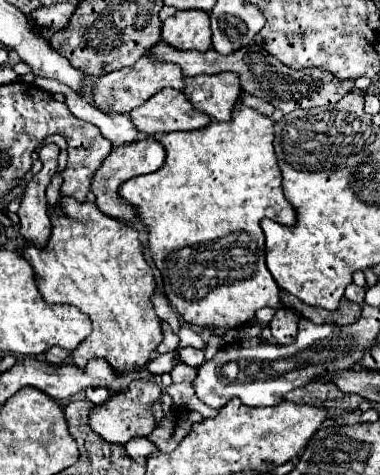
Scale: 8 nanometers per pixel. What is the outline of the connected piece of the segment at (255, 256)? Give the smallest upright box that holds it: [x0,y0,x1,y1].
[120,103,296,335]

